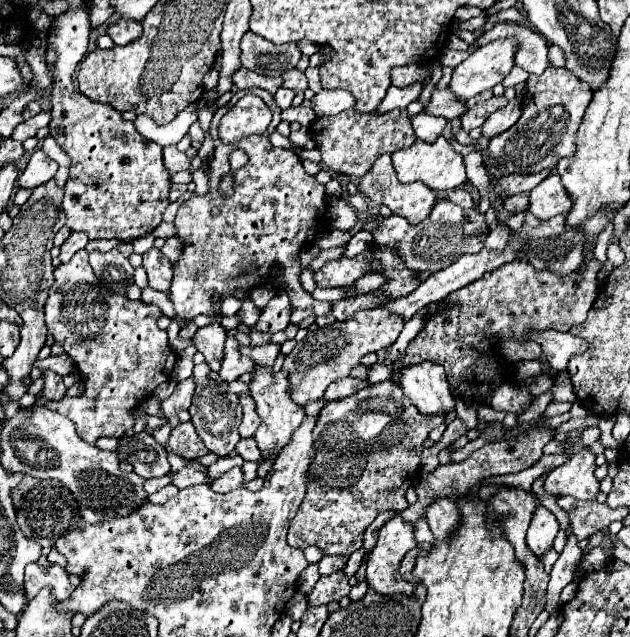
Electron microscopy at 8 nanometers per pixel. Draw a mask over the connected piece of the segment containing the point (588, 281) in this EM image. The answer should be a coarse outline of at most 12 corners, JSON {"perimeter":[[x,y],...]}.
{"perimeter":[[528,261],[434,305],[392,363],[432,361],[456,397],[488,403],[514,379],[508,339],[570,331],[596,301],[582,277]]}

